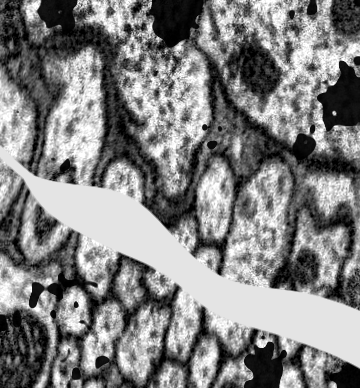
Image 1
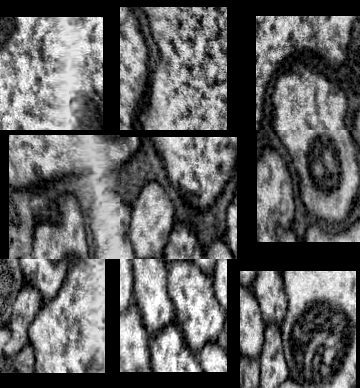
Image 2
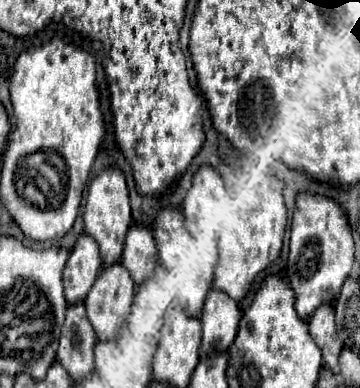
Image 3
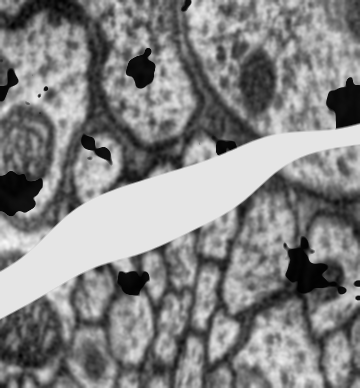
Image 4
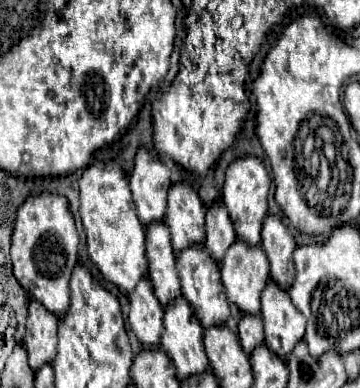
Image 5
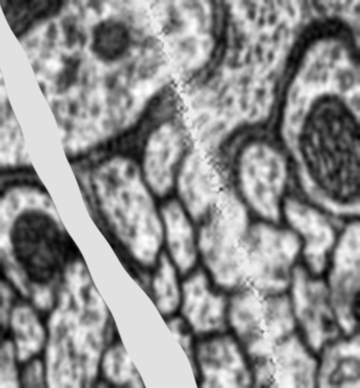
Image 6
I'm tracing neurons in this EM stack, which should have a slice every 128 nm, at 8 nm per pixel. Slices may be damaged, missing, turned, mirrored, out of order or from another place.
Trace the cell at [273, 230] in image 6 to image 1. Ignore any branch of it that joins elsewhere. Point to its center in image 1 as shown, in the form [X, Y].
[98, 347]

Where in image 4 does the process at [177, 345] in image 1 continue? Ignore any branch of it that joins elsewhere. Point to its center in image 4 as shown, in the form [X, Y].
[206, 290]

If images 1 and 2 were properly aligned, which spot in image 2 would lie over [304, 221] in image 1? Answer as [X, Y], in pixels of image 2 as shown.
[77, 231]

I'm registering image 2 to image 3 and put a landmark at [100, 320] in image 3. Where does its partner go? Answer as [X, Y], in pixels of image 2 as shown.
[253, 331]

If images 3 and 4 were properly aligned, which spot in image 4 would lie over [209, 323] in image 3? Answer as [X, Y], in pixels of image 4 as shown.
[214, 343]

